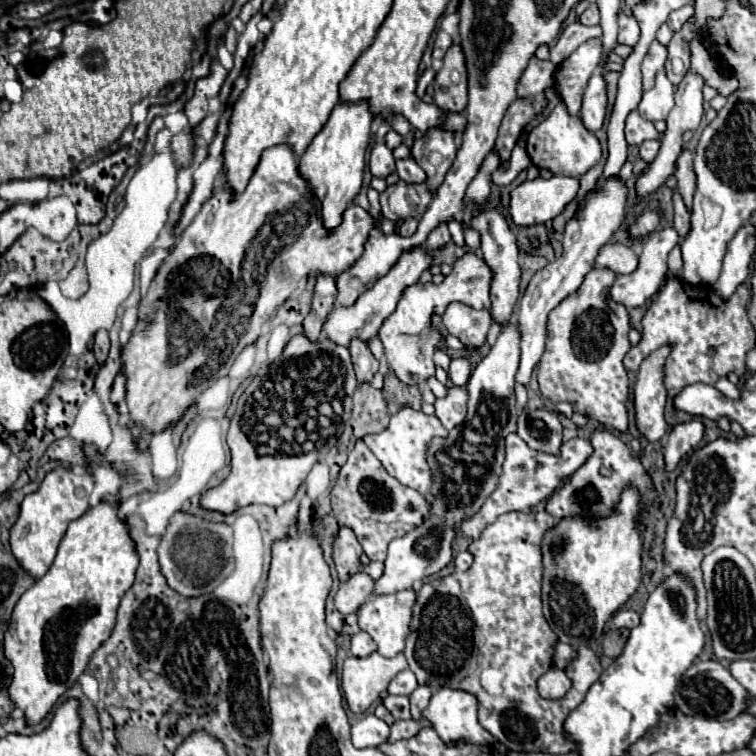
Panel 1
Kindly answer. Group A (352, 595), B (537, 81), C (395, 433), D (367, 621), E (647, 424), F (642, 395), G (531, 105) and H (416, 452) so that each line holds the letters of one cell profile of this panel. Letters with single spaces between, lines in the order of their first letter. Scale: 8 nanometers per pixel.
A
B G
C H
D
E F

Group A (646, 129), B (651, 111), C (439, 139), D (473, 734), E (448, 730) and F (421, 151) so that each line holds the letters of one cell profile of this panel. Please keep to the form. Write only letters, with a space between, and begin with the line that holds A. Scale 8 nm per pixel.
A
B
C F
D E

